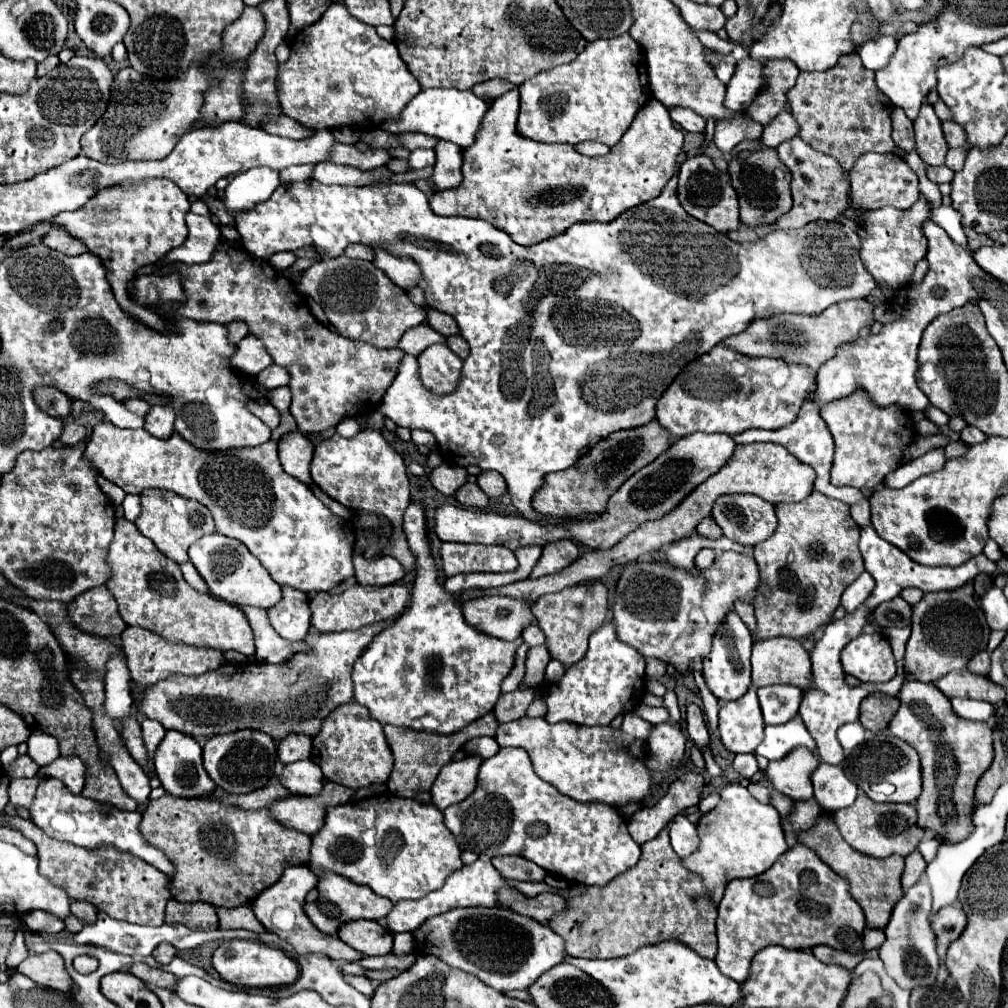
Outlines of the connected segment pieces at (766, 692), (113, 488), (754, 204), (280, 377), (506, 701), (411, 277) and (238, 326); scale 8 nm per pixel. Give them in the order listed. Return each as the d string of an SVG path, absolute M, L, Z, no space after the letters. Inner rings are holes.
M768 685L758 689L758 699L766 725L788 723L798 715L802 691L794 685Z
M102 475L98 477L98 485L100 485L100 489L110 497L110 501L114 503L114 505L120 505L122 503L122 499L124 499L124 491L118 487L118 485L114 485L114 483L110 483L108 479L104 479Z
M774 149L738 153L736 159L728 163L728 175L740 199L740 221L744 225L748 227L772 225L778 217L792 209L790 171L784 163L780 163L778 153Z
M268 365L264 371L258 373L258 383L264 385L266 389L276 389L276 387L288 385L288 379L290 379L288 371L278 365Z
M516 689L512 693L502 693L492 713L500 723L514 721L524 717L532 701L534 701L534 689Z
M372 247L374 251L374 265L382 269L392 283L402 287L404 291L410 291L420 281L420 265L414 259L408 257L396 257L390 251L384 251L384 247Z
M232 321L228 325L228 341L238 347L238 343L248 334L248 328L242 321Z

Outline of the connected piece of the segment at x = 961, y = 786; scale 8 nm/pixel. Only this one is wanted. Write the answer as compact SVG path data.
M906 679L900 689L900 707L890 721L890 733L904 739L920 755L922 793L916 799L918 823L934 831L946 843L958 843L972 833L974 789L984 771L992 765L992 729L986 723L960 719L946 695L932 683Z

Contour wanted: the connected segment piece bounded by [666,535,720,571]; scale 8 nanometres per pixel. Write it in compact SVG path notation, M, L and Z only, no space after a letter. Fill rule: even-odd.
M692 535L688 539L682 539L678 543L672 543L666 549L666 559L670 565L674 565L676 569L686 569L692 571L694 569L694 553L698 553L704 547L720 547L718 541L710 541L698 535Z

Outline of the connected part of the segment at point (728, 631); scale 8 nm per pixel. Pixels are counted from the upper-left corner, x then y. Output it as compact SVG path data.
M730 611L728 619L720 623L720 631L716 631L716 639L712 639L712 651L702 659L702 675L714 697L720 701L740 699L750 687L750 649L752 637L748 627L744 627L742 619Z

